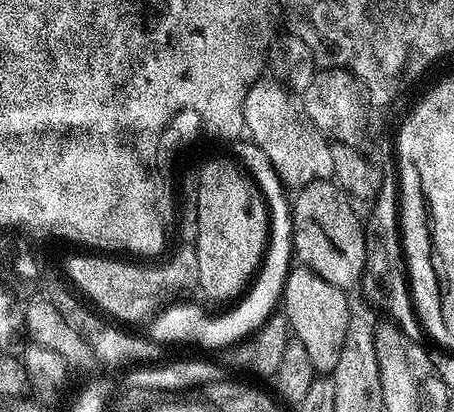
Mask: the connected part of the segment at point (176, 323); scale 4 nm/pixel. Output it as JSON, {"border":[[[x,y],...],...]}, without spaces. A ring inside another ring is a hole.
{"border":[[[241,138],[232,145],[232,155],[239,161],[240,167],[251,177],[261,193],[265,203],[266,212],[269,213],[269,234],[267,237],[265,254],[262,263],[252,284],[240,297],[240,300],[229,310],[215,317],[203,312],[199,307],[186,302],[177,302],[166,309],[162,309],[150,321],[148,335],[152,340],[162,346],[169,344],[189,344],[207,350],[218,351],[230,344],[238,343],[250,337],[260,328],[263,321],[276,311],[276,304],[280,303],[284,295],[286,278],[289,276],[293,264],[293,215],[290,197],[282,184],[279,174],[275,174],[275,166],[248,138]]]}

